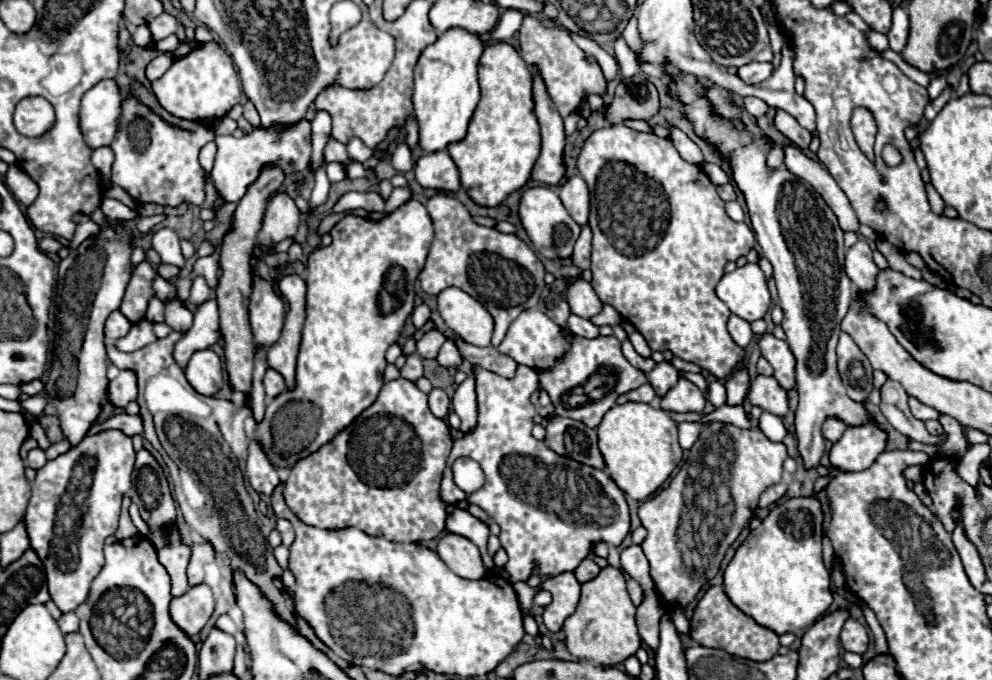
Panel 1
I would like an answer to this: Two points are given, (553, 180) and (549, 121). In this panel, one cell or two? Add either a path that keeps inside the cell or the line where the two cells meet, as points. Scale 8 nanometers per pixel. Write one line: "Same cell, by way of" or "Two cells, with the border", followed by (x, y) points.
Same cell, by way of (557, 175), (549, 161)

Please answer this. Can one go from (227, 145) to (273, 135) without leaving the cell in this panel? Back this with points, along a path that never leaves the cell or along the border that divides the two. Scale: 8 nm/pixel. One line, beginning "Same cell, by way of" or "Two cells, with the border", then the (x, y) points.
Same cell, by way of (250, 142)

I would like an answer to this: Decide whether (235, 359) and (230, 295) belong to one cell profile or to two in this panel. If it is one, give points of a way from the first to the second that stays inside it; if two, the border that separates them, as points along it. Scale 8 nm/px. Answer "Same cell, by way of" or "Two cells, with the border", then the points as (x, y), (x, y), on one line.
Same cell, by way of (241, 327)

